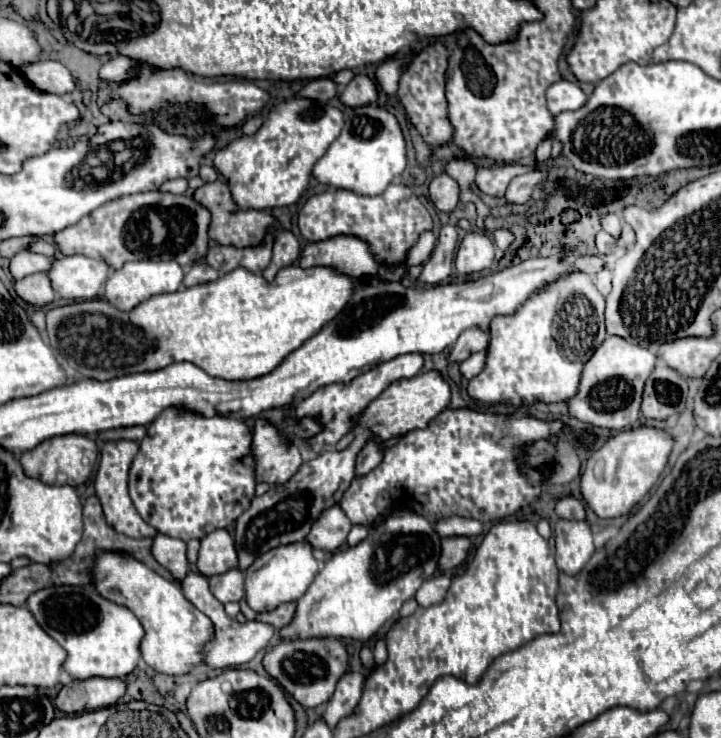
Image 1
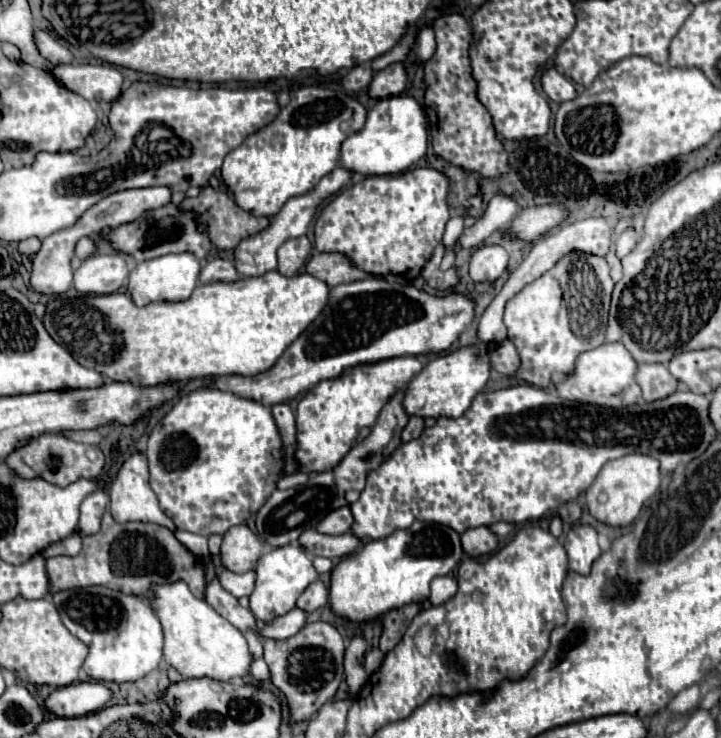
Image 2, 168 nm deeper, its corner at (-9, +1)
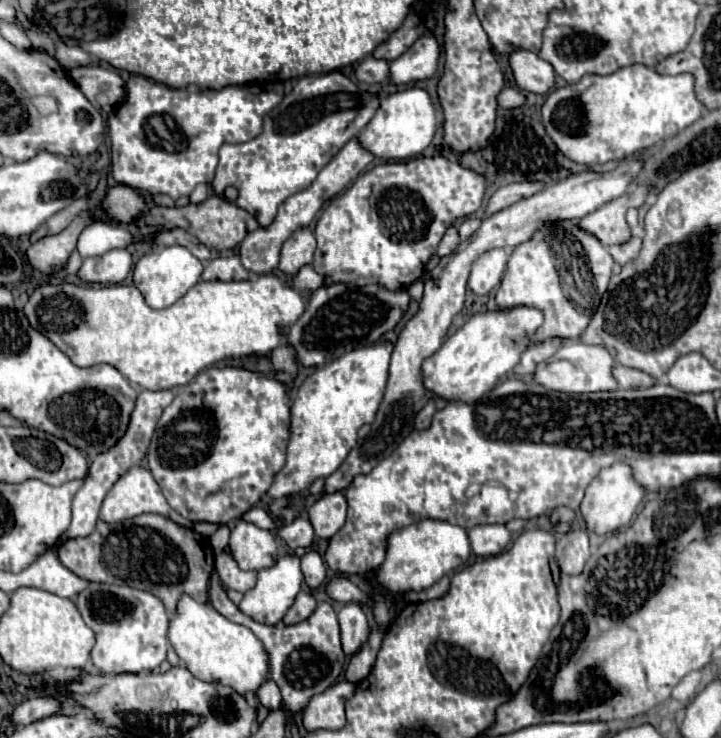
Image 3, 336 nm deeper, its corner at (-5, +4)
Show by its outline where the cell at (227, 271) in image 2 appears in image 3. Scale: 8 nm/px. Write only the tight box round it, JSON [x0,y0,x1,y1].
[203,256,249,280]

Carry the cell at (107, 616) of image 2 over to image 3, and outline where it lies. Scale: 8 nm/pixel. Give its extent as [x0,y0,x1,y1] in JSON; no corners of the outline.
[75,582,169,674]

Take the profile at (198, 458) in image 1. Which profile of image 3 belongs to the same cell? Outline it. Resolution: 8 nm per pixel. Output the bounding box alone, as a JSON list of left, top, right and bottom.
[147,366,291,524]

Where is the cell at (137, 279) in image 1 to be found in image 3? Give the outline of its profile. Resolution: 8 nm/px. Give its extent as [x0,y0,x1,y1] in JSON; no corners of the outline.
[133,246,203,308]

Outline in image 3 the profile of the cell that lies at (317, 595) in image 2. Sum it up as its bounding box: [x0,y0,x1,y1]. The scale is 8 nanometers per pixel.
[301,550,325,590]

